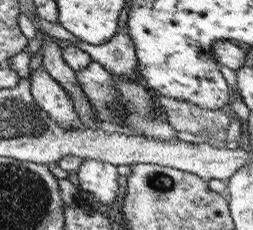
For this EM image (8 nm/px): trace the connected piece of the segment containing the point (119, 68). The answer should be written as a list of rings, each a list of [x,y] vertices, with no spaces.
[[[126,25],[119,27],[113,38],[105,44],[89,45],[79,40],[73,46],[87,53],[91,60],[103,67],[109,75],[121,77],[121,79],[127,79],[127,81],[138,80],[137,59],[133,41],[127,33]]]

